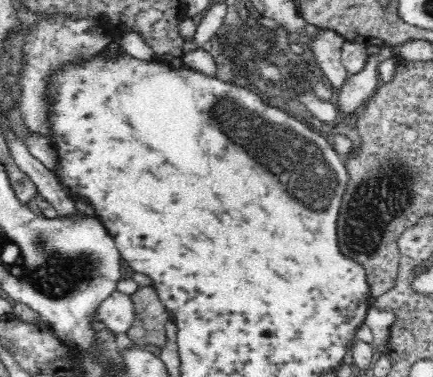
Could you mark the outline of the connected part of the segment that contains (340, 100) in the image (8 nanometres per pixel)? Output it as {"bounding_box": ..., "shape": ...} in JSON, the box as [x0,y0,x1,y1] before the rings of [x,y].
{"bounding_box":[336,47,391,118],"shape":[[[383,47],[378,59],[368,57],[367,64],[361,72],[346,78],[336,100],[337,112],[341,113],[343,118],[352,116],[355,110],[363,107],[366,100],[378,89],[381,81],[377,68],[387,58],[391,58],[391,47]]]}

